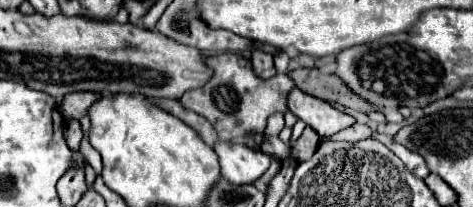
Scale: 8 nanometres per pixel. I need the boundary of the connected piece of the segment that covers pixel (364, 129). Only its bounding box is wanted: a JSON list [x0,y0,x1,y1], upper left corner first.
[327,123,373,141]

